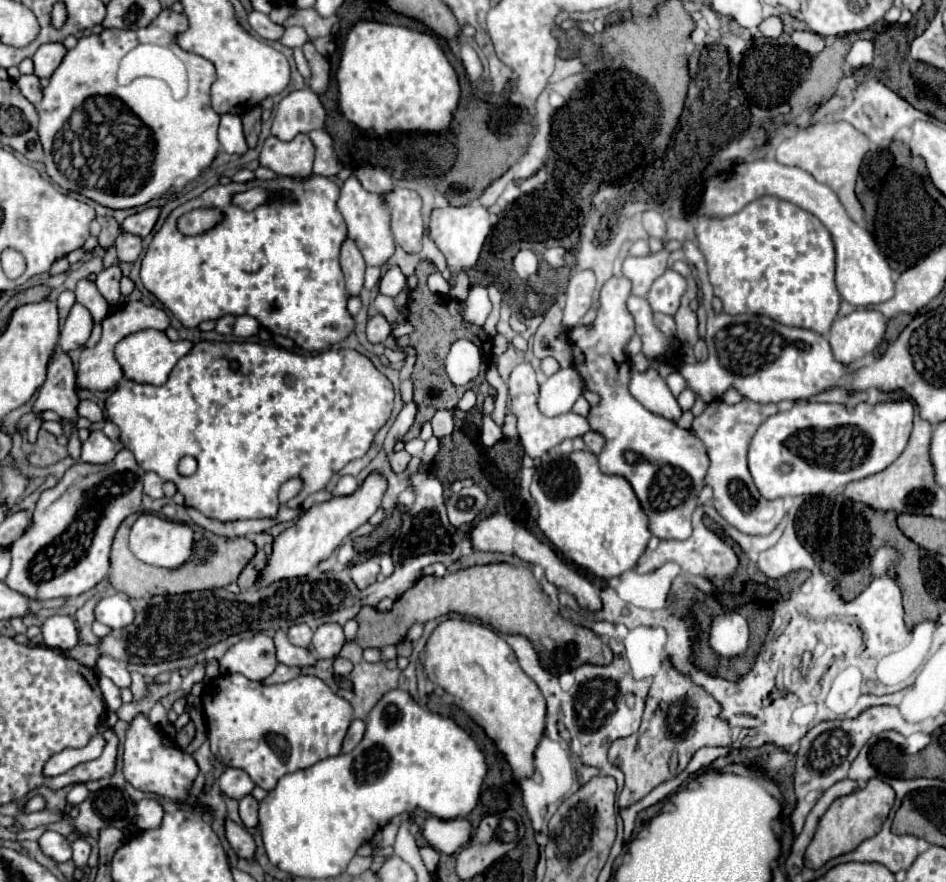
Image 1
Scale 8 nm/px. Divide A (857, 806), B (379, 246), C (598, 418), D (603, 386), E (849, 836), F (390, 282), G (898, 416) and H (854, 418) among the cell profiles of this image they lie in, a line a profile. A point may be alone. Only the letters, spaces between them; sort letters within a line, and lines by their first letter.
A E
B
C D
F
G H

